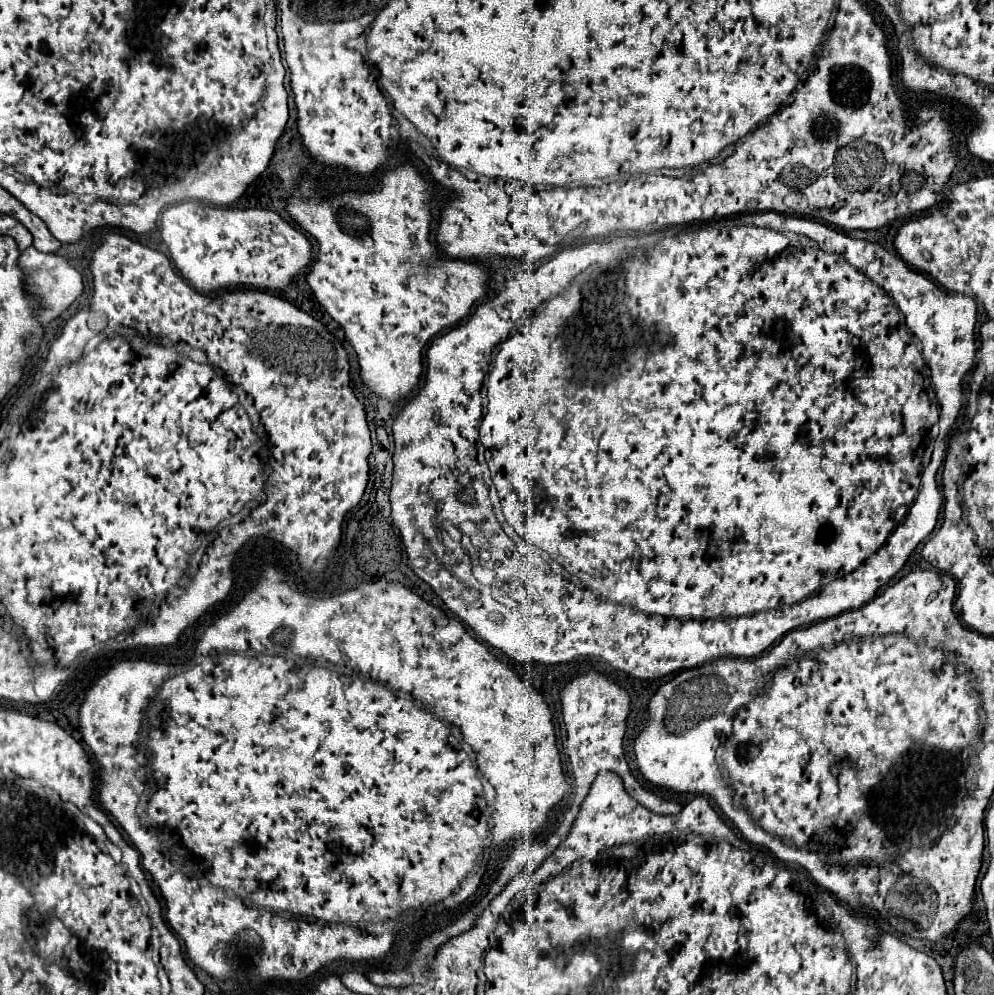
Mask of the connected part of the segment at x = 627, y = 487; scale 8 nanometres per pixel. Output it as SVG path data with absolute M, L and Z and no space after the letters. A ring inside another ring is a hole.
M764 212L764 214L746 214L746 216L738 216L738 218L736 218L736 224L754 224L754 226L736 226L736 228L700 228L700 230L694 230L694 232L674 232L674 234L668 234L668 236L658 236L658 234L652 234L652 236L650 236L650 238L646 238L646 236L644 236L644 238L640 238L640 240L632 240L632 242L630 242L630 238L628 238L628 240L622 240L622 242L616 242L616 244L618 244L618 246L614 246L614 264L598 264L598 266L590 266L590 248L594 248L594 244L584 244L584 246L578 246L578 248L566 248L566 250L562 250L562 252L558 252L558 254L556 254L556 256L554 256L554 258L552 258L552 260L548 260L548 262L546 262L546 264L542 264L542 266L540 266L540 268L538 268L538 270L536 270L536 272L532 272L532 274L526 274L526 276L524 276L524 274L522 274L522 276L516 276L516 278L514 278L514 280L508 280L508 284L506 284L506 288L504 288L504 290L502 290L502 292L500 292L500 294L498 294L498 296L496 296L496 298L494 298L494 300L488 300L488 302L484 302L484 304L480 304L480 306L478 306L478 308L476 308L476 312L474 312L474 314L472 314L472 316L470 316L470 318L468 318L468 320L466 320L466 322L464 322L464 324L460 324L460 326L458 326L458 328L452 328L452 330L448 330L448 332L446 332L446 334L440 334L440 336L436 336L436 338L434 338L434 340L432 340L432 344L430 344L430 348L428 348L428 354L426 354L426 356L428 356L428 370L426 370L426 382L424 382L424 386L422 386L422 388L420 388L420 392L418 392L418 394L416 394L416 396L414 396L414 398L412 398L412 400L410 400L410 402L408 402L408 404L406 404L406 406L404 406L404 408L402 408L402 410L400 410L400 412L398 412L398 416L396 416L396 420L394 420L394 426L392 426L392 432L394 432L394 446L396 446L396 450L394 450L394 456L392 456L392 460L394 460L394 472L392 472L392 488L390 488L390 504L392 504L392 514L390 514L390 516L392 516L392 522L394 522L394 524L396 524L396 526L398 526L398 530L400 530L400 534L402 534L402 542L404 542L404 546L406 546L406 552L408 552L408 566L410 566L410 568L412 568L412 570L414 570L414 574L416 574L416 576L418 576L418 578L422 578L422 580L424 580L424 582L426 582L426 584L428 584L428 586L430 586L430 588L432 588L432 590L434 590L434 592L436 592L436 594L438 594L438 596L440 596L440 598L442 598L442 602L444 602L444 604L446 604L446 606L448 606L448 608L450 608L450 610L452 610L452 612L454 612L454 614L458 614L458 616L460 616L460 618L462 618L462 620L464 620L464 622L466 622L466 624L468 624L468 626L470 626L470 628L472 628L472 630L474 630L474 632L476 632L476 634L478 634L478 636L480 636L480 638L482 638L482 640L486 640L486 642L488 642L488 644L492 644L492 646L494 646L494 648L500 648L500 650L502 650L502 652L504 652L504 654L508 654L508 656L510 656L510 658L514 658L514 660L516 660L516 662L544 662L544 664L560 664L560 662L572 662L572 660L584 660L584 658L592 658L592 656L594 656L594 658L598 658L598 660L602 660L602 662L606 662L606 664L610 664L610 666L612 666L612 668L616 668L616 670L622 670L622 672L626 672L626 674L632 674L632 676L636 676L636 678L642 678L642 680L654 680L654 678L662 678L662 676L668 676L668 674L674 674L674 672L678 672L678 670L682 670L682 669L686 669L686 668L696 668L696 666L702 666L702 664L704 664L704 662L712 662L712 660L718 660L718 658L740 658L740 656L744 656L744 658L754 658L754 656L760 656L760 654L762 654L762 652L764 652L764 650L768 650L768 648L770 648L770 646L772 646L772 644L774 644L774 642L776 642L776 640L778 640L778 638L782 638L782 636L786 636L786 634L788 634L788 632L790 632L790 630L796 630L796 628L804 628L804 626L810 626L810 624L814 624L814 622L820 622L820 620L826 620L826 618L832 618L832 616L838 616L838 614L842 614L842 612L846 612L846 610L850 610L850 608L858 608L858 606L862 606L862 604L866 604L866 602L868 602L868 600L870 600L870 598L872 598L872 596L874 596L874 594L876 594L876 590L878 590L878 588L880 588L880 586L884 586L884 584L886 584L886 582L888 582L888 580L890 580L890 578L892 578L892 576L894 576L894 574L896 574L896 572L898 572L898 570L900 570L900 568L902 568L902 566L904 566L904 562L906 562L906 560L908 560L908 556L910 556L910 552L912 552L912 550L914 550L914 548L916 548L916 546L918 546L918 544L920 544L920 542L922 542L922 540L924 540L924 538L926 538L926 536L928 536L928 534L930 534L930 532L932 532L932 530L934 530L934 526L936 526L936 522L938 522L938 510L940 510L940 504L942 504L942 496L940 496L940 492L938 492L938 484L936 484L936 472L938 472L938 468L940 468L940 464L942 464L942 460L944 460L944 452L946 452L946 444L948 444L948 436L950 436L950 430L952 430L952 424L954 424L954 422L956 422L956 418L958 418L958 412L960 412L960 406L962 406L962 380L964 380L964 376L966 376L966 374L968 374L968 370L970 370L970 368L972 368L972 366L974 366L974 362L976 362L976 350L978 350L978 344L976 344L976 338L974 338L974 326L976 326L976 302L974 302L974 298L970 298L970 296L964 296L964 294L950 294L950 292L946 292L946 290L942 290L942 288L936 288L936 284L934 284L934 282L932 282L932 280L928 280L928 278L926 278L926 276L924 276L924 274L922 274L922 272L918 272L918 270L916 270L916 268L910 268L910 266L908 266L908 264L906 264L906 262L904 262L904 260L902 260L902 258L900 258L900 256L898 256L898 254L890 254L890 252L886 252L886 250L884 250L884 248L882 248L882 246L878 246L878 244L872 244L872 242L866 242L866 240L854 240L854 238L850 238L850 236L846 236L846 234L844 234L844 232L840 232L840 230L834 230L834 228L830 228L830 226L826 226L826 224L820 224L820 222L816 222L816 221L814 221L814 220L809 220L809 219L808 219L808 218L796 218L796 216L786 216L786 214L778 214L778 212ZM549 298L550 298L550 300L548 300L548 302L546 302L546 304L544 304L544 308L542 308L542 310L540 310L540 312L538 312L538 314L536 314L536 316L534 316L534 318L530 318L530 320L526 320L526 322L524 322L524 324L522 324L522 326L518 326L518 330L516 330L516 332L514 332L514 334L512 334L512 336L510 336L510 338L508 338L508 334L510 334L510 332L512 332L512 330L514 330L514 329L515 329L515 328L516 328L516 322L517 322L517 323L519 323L519 322L522 322L522 321L523 321L523 320L525 320L525 318L529 318L529 317L531 317L531 316L532 316L532 312L534 312L534 310L536 310L536 306L539 306L539 305L540 305L540 304L541 304L541 303L542 303L542 302L544 302L544 301L545 301L545 300L547 300L547 299L549 299ZM606 334L614 334L614 344L612 344L612 346L614 346L614 358L612 358L612 356L608 356L608 352L606 352L606 348L602 348L602 346L604 346L604 344L606 344L606 342L604 342L604 338L602 338L602 336L606 336ZM500 342L502 342L502 346L500 346L500 352L498 352L498 356L496 356L496 360L494 360L494 368L492 368L492 372L490 372L490 376L488 376L488 384L486 384L486 388L488 388L488 412L486 412L486 416L484 416L484 414L482 414L482 398L480 398L480 390L482 390L482 380L484 380L484 376L486 376L486 372L488 372L488 360L490 360L490 358L492 358L492 348L496 348L496 346L498 346L498 344L500 344ZM924 360L926 360L926 364L928 364L928 368L930 368L930 380L932 380L932 386L933 386L933 390L934 390L934 392L936 392L936 398L938 398L938 402L940 402L940 412L942 412L942 416L940 416L940 422L938 422L938 424L940 424L940 434L938 434L938 438L936 438L936 448L934 448L934 442L933 442L933 441L934 441L934 439L933 439L933 438L932 438L932 437L931 437L931 436L924 436L924 434L926 434L926 432L928 432L928 430L930 430L930 422L932 422L932 414L934 414L934 408L936 408L936 404L938 404L938 402L936 402L936 398L934 398L934 396L932 396L932 410L930 410L930 396L928 396L928 378L926 378L926 364L924 364ZM478 428L480 428L480 440L482 440L482 444L484 444L484 448L486 448L486 460L488 460L488 466L487 466L487 471L486 471L486 472L485 472L485 473L483 473L483 478L482 478L482 466L480 466L480 462L478 462ZM462 474L468 474L468 476L470 476L470 484L468 484L468 486L464 486L464 488L460 488L460 486L458 486L458 484L456 484L456 480L458 480L458 476L462 476ZM492 484L493 484L493 485L494 485L494 484L496 484L496 490L498 490L498 496L500 496L500 504L502 504L502 512L504 512L504 516L506 516L506 520L508 520L508 524L510 524L510 526L512 526L512 528L514 528L514 530L516 530L516 532L518 532L518 536L522 536L522 538L524 538L524 540L526 540L526 542L528 542L528 544L532 544L532 546L538 546L538 548L542 548L542 550L546 550L546 552L548 552L548 554L550 554L550 556L552 556L552 560L556 560L556 562L558 562L558 564L560 564L560 566L562 566L562 568L564 568L564 570L566 570L566 572L568 572L568 574L574 574L574 576L578 576L578 578L580 578L580 580L582 580L582 582L584 582L584 586L586 586L586 588L582 588L582 586L578 586L578 584L574 584L574 582L570 582L570 580L568 580L568 578L564 578L564 576L560 576L560 574L554 574L554 572L552 572L552 570L550 570L550 566L548 566L548 564L544 564L544 562L542 562L542 560L538 560L538 564L534 564L534 562L528 562L528 558L526 558L526 556L522 556L522 554L518 554L518 552L516 552L516 548L514 548L514 542L512 542L512 540L510 540L510 538L508 538L508 536L506 536L506 534L504 534L504 530L502 530L502 526L500 526L500 524L498 524L498 520L496 520L496 516L494 516L494 512L492 512L492 504L490 504L490 500L488 500L488 488L490 488L490 485L492 485ZM414 508L438 508L438 518L448 518L448 520L452 520L452 522L462 522L462 520L472 520L472 522L480 522L480 524L484 524L484 528L486 528L486 536L488 536L488 542L490 542L490 550L492 550L492 560L494 560L494 562L502 562L502 564L504 564L504 566L506 566L506 584L508 584L508 586L510 586L510 584L512 584L512 586L514 586L514 590L516 590L516 592L514 592L514 602L518 602L518 604L514 604L514 602L512 602L512 604L504 604L504 602L498 602L498 600L494 600L494 598L492 598L492 596L490 596L490 592L484 592L484 590L486 590L486 588L484 588L484 586L478 586L478 584L480 584L480 582L478 582L478 580L476 580L476 578L474 578L474 576L472 576L472 572L470 572L470 564L456 564L456 562L454 562L454 558L440 558L440 556L442 556L442 550L446 550L446 548L432 548L432 546L430 546L430 542L428 542L428 550L426 550L426 536L424 536L424 534L422 534L422 530L420 530L420 528L418 528L418 524L416 524L416 514L414 514ZM842 568L844 568L844 574L846 574L846 572L850 572L850 574L846 574L846 576L844 576L844 578L838 578L838 572L840 572L840 570L842 570ZM464 588L474 588L474 590L478 590L478 592L480 592L480 590L482 590L482 592L480 592L480 598L478 598L478 600L476 600L476 602L474 602L474 604L468 604L468 602L464 602L464 600L462 600L462 592L464 592ZM664 616L674 616L674 618L696 618L696 620L674 620L674 618L664 618Z

